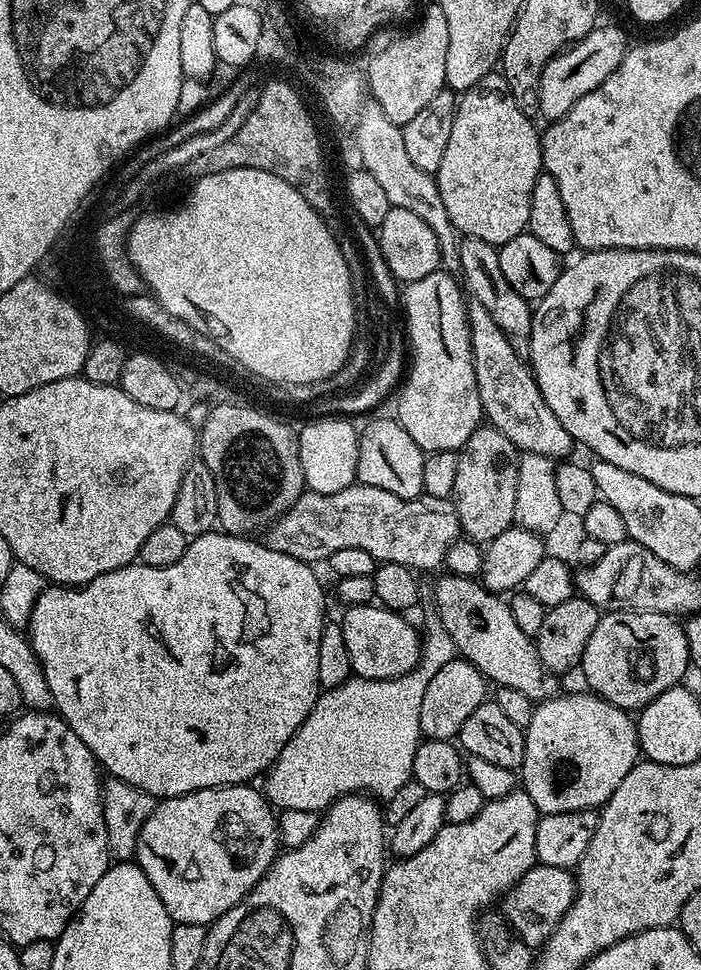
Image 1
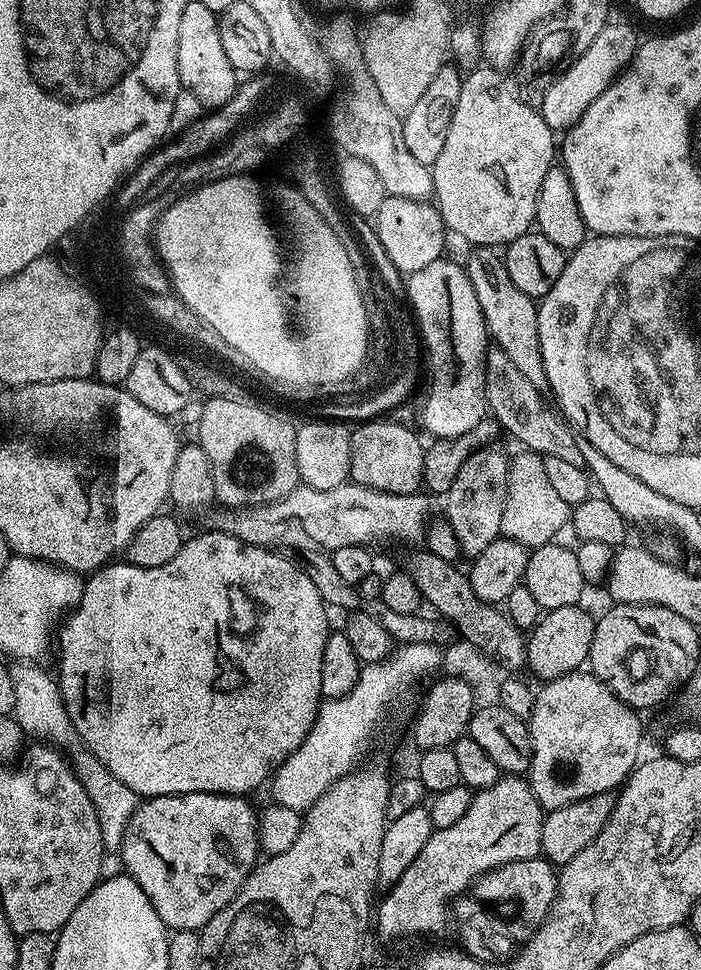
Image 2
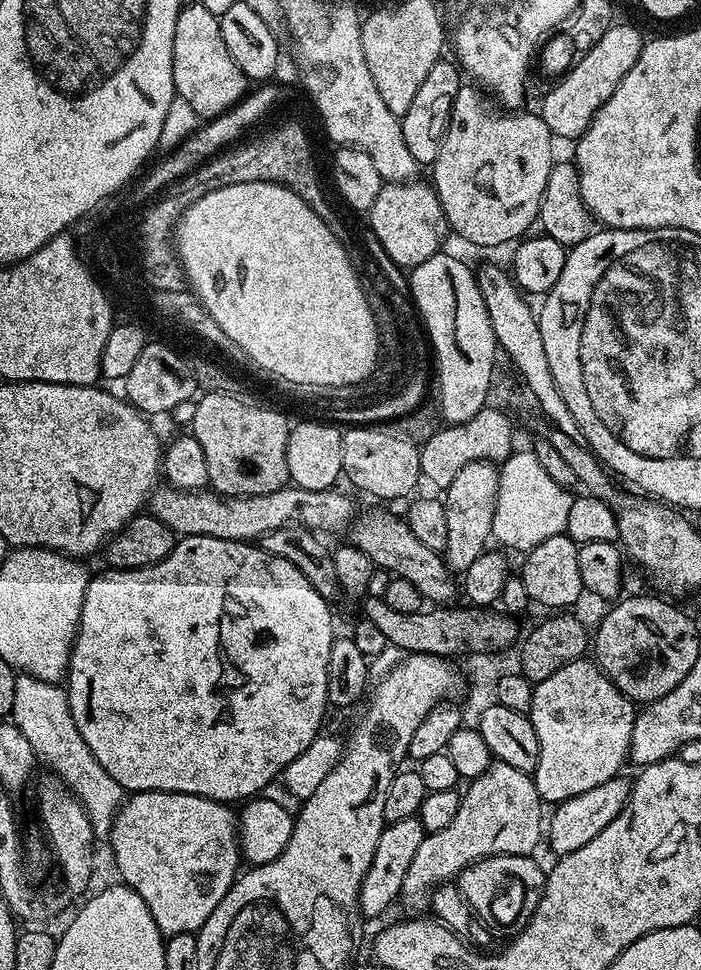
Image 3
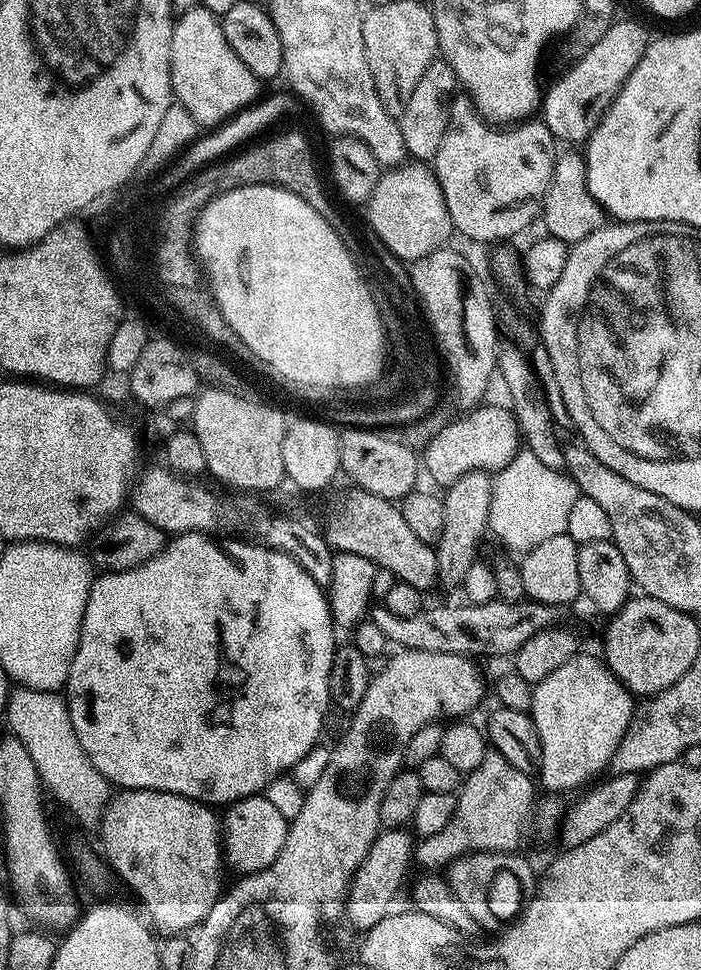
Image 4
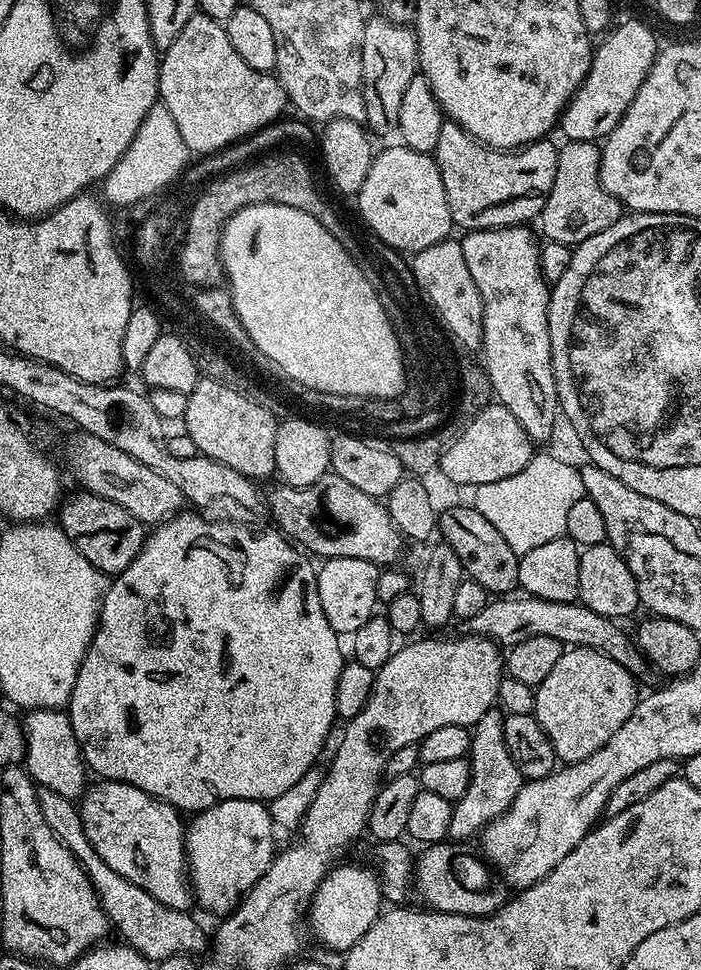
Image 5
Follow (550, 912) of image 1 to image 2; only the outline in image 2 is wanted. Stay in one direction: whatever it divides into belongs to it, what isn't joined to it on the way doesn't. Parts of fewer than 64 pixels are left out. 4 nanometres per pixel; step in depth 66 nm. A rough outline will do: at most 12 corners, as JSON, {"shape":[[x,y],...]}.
{"shape":[[543,858],[476,877],[474,896],[509,936],[538,931],[556,901]]}

